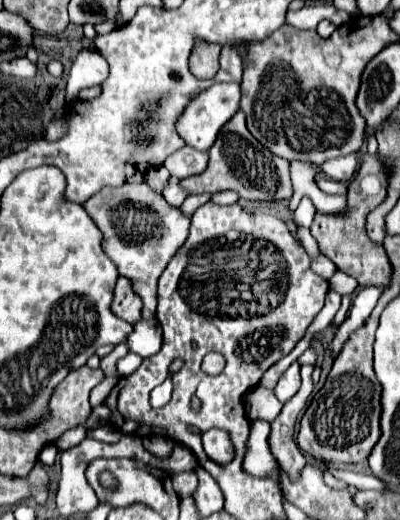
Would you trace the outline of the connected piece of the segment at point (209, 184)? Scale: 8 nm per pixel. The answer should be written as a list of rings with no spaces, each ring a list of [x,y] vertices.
[[[239,109],[231,121],[223,125],[213,147],[209,149],[209,167],[195,177],[183,179],[187,193],[217,193],[223,189],[233,189],[241,199],[249,201],[279,201],[291,199],[293,187],[289,179],[287,159],[275,157],[265,149],[245,127],[245,115]]]

